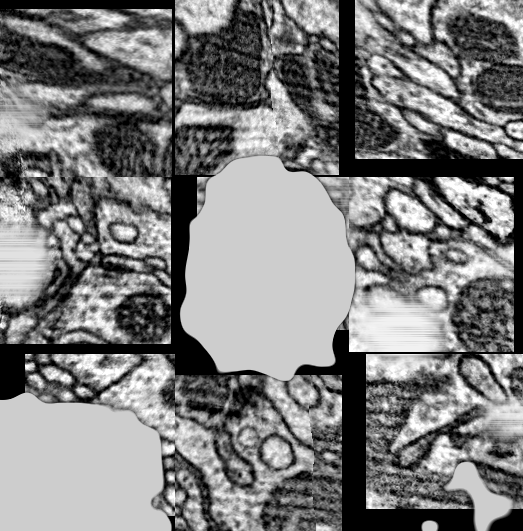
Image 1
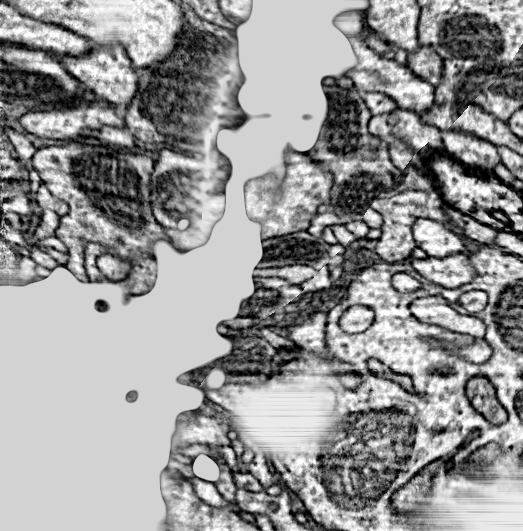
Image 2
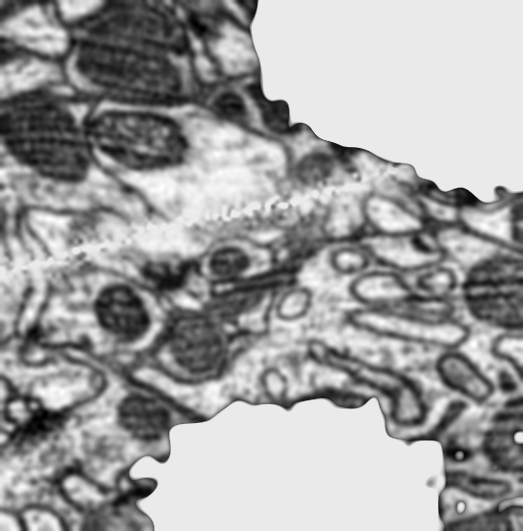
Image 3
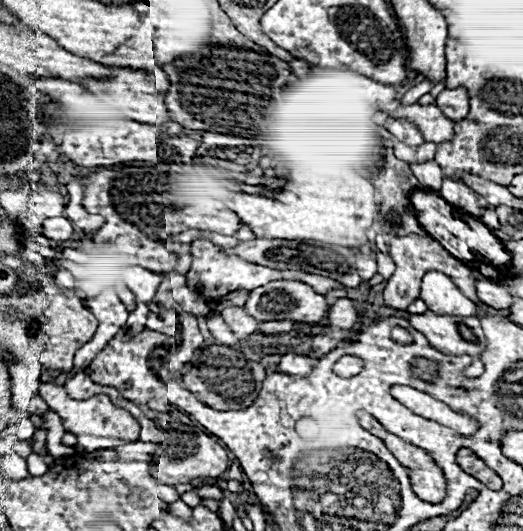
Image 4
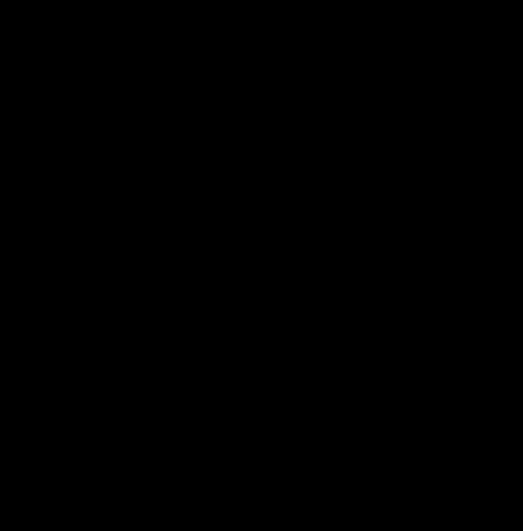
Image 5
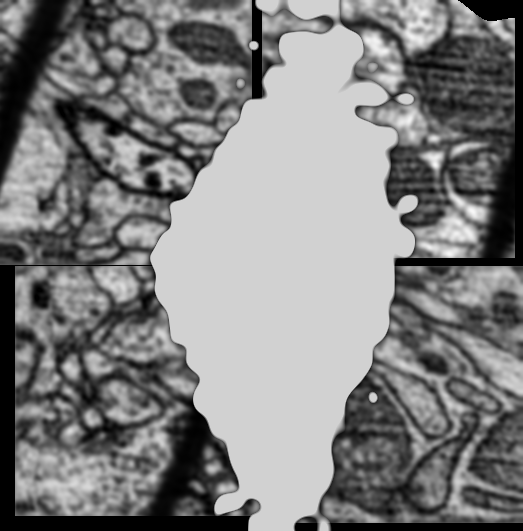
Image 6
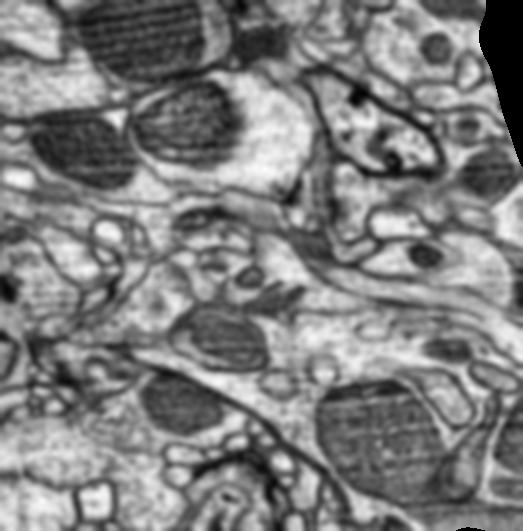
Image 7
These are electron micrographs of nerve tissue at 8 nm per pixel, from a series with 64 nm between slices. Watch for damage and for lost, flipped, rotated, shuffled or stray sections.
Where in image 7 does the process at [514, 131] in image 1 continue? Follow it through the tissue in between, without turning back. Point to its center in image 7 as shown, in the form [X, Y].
[470, 71]

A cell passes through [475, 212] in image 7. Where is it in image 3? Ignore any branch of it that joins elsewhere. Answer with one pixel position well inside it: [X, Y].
[438, 211]

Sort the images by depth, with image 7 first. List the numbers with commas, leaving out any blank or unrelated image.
7, 6, 4, 3, 2, 1

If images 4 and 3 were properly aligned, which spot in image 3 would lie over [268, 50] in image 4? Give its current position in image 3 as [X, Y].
[158, 1]

